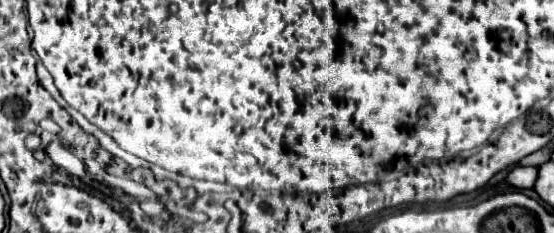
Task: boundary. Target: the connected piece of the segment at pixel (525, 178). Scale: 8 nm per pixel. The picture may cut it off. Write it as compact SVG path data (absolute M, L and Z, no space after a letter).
M515 166L509 176L507 182L519 190L523 188L533 188L535 184L535 176L537 176L537 168L523 168L523 166Z

